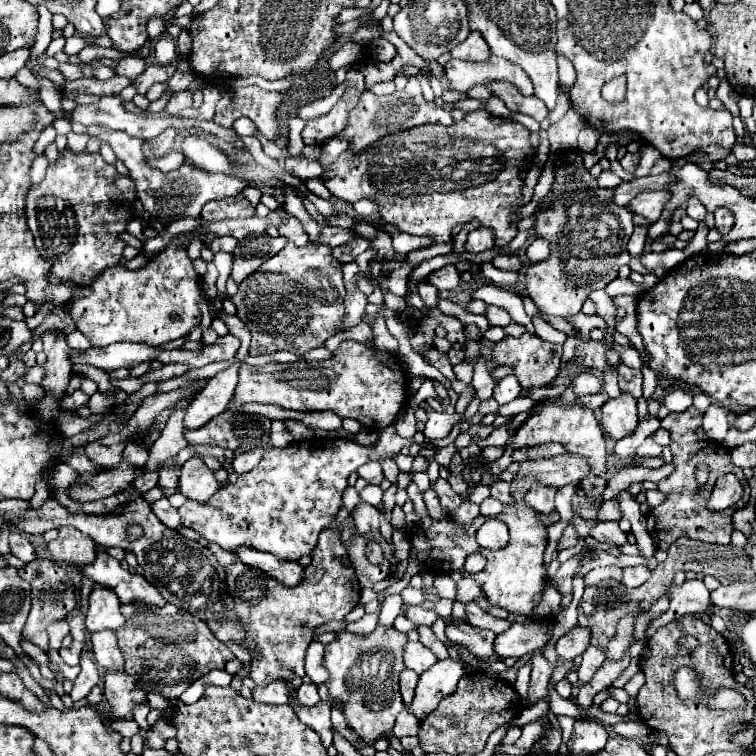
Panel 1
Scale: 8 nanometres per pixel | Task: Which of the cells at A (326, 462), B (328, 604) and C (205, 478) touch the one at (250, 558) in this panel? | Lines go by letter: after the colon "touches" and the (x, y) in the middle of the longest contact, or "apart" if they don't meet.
A: touches (266, 552)
B: touches (266, 573)
C: apart

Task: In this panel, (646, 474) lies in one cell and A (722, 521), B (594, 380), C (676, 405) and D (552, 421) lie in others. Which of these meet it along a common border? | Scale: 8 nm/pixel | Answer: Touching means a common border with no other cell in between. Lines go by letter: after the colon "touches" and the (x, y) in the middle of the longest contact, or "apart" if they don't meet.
A: touches (667, 475)
B: apart
C: apart
D: touches (605, 484)

